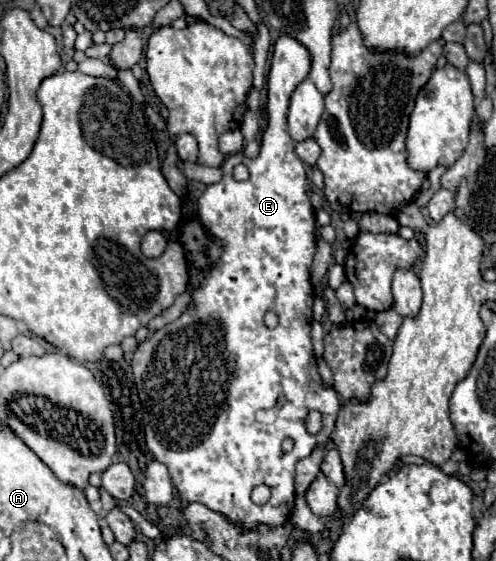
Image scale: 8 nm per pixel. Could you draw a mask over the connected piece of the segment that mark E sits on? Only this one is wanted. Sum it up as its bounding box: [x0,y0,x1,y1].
[132,34,340,532]

